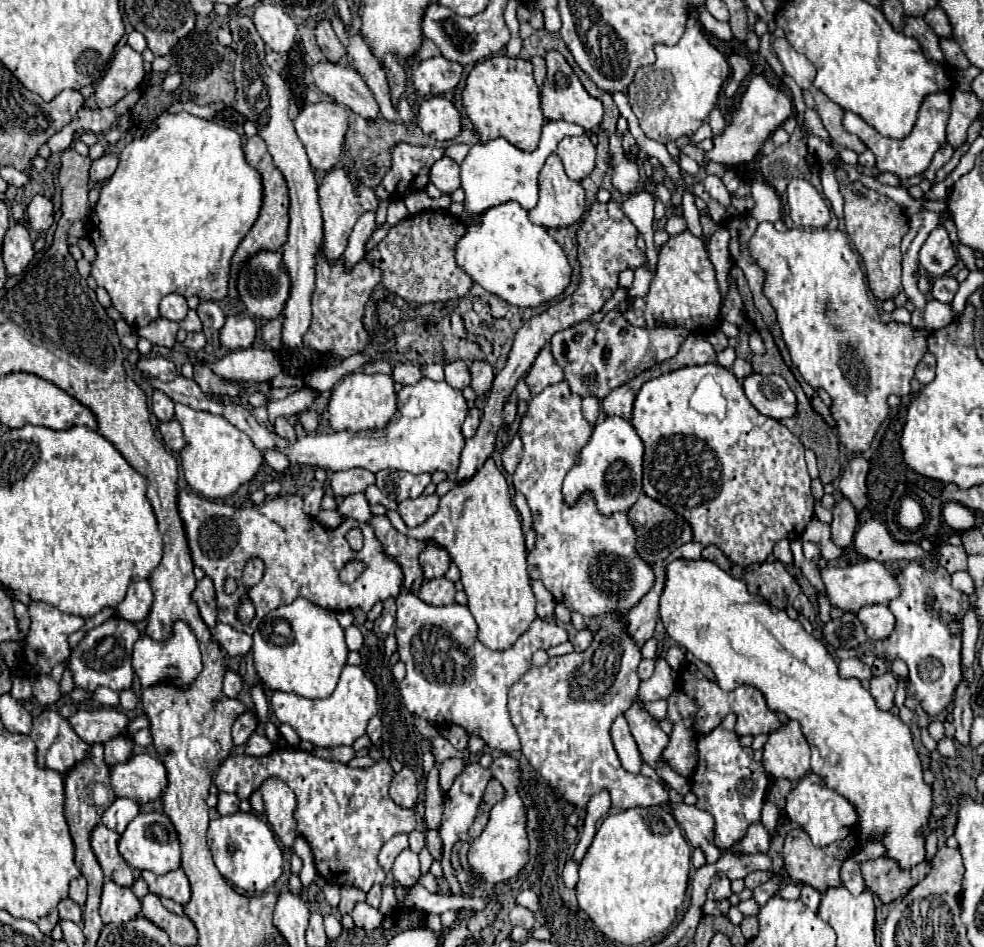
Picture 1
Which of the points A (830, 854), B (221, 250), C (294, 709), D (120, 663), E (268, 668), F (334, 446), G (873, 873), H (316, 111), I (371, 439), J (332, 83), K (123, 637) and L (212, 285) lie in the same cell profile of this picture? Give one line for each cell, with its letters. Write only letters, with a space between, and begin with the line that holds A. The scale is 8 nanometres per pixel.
A
B L
C
D K
E
F I
G
H
J

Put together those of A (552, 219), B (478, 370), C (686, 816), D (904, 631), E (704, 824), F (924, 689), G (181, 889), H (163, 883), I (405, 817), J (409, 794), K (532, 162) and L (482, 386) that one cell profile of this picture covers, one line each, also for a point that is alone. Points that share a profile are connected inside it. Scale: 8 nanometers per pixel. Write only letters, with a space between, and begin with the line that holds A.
A
B L
C E
D F
G H
I
J
K

